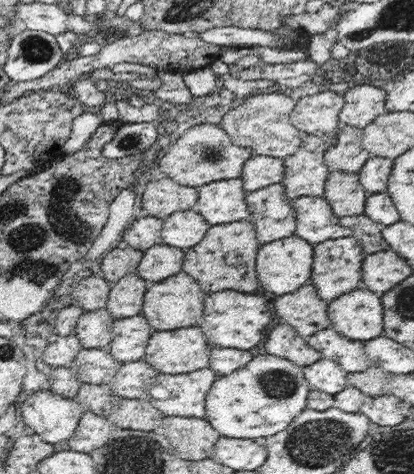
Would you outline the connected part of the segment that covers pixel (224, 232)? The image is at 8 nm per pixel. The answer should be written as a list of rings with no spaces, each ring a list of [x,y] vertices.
[[[229,222],[223,225],[210,226],[205,234],[206,238],[198,246],[185,250],[183,272],[190,274],[204,292],[220,292],[220,290],[242,290],[254,292],[256,290],[256,276],[254,260],[260,244],[256,242],[256,228],[252,222]]]

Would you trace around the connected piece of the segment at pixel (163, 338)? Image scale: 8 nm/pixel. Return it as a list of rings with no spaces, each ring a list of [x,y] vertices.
[[[196,326],[154,331],[145,360],[163,374],[186,374],[208,366],[207,336]]]

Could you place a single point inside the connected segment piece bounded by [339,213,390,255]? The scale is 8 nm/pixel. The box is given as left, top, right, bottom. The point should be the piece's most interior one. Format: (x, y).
(369, 233)

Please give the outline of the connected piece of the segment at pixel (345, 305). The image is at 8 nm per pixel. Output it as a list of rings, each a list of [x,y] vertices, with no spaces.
[[[353,290],[328,302],[331,327],[350,340],[365,343],[383,334],[382,300],[371,290]]]

